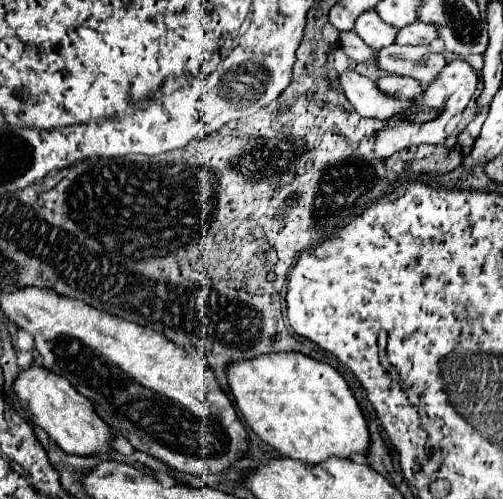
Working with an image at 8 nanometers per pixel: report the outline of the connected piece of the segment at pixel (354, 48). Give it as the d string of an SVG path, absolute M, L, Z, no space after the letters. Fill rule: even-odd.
M341 32L339 44L343 52L355 62L375 62L377 60L377 50L369 48L355 32Z

